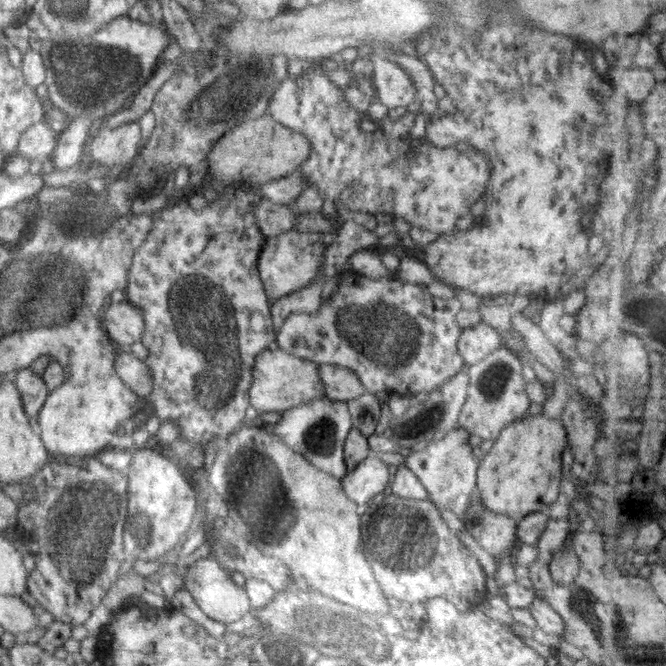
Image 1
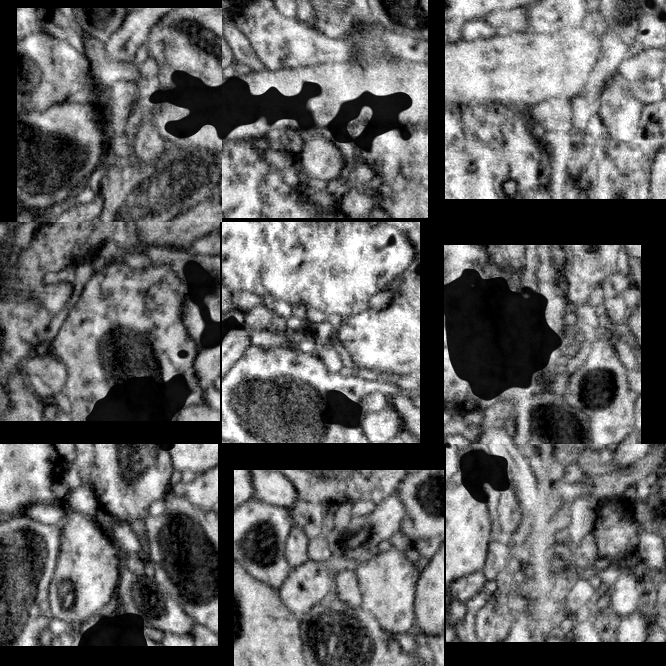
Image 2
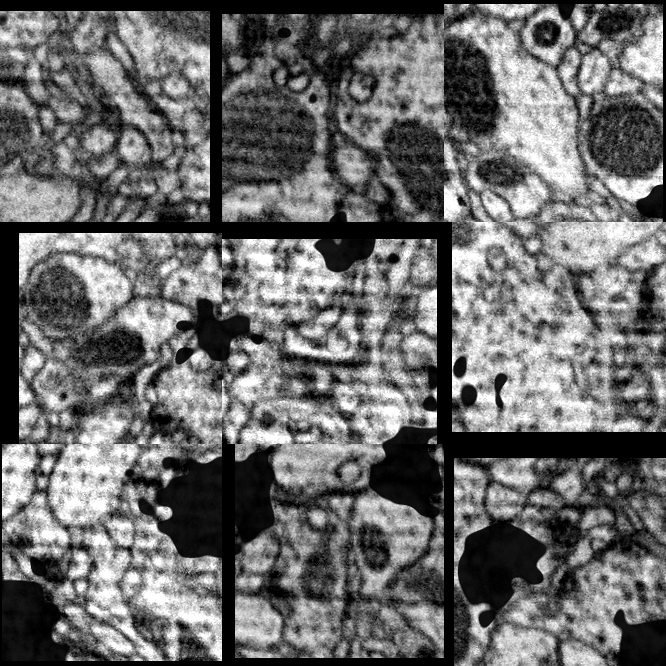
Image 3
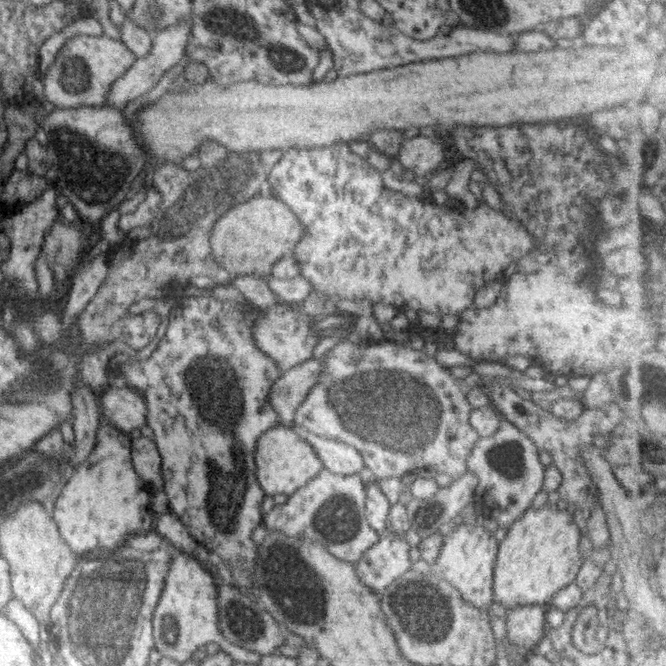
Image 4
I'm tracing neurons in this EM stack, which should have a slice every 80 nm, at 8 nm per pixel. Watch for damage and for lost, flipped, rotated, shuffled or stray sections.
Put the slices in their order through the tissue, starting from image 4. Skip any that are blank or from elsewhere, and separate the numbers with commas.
4, 2, 1, 3

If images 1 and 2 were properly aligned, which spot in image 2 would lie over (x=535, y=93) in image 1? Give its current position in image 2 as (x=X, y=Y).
(x=475, y=156)

